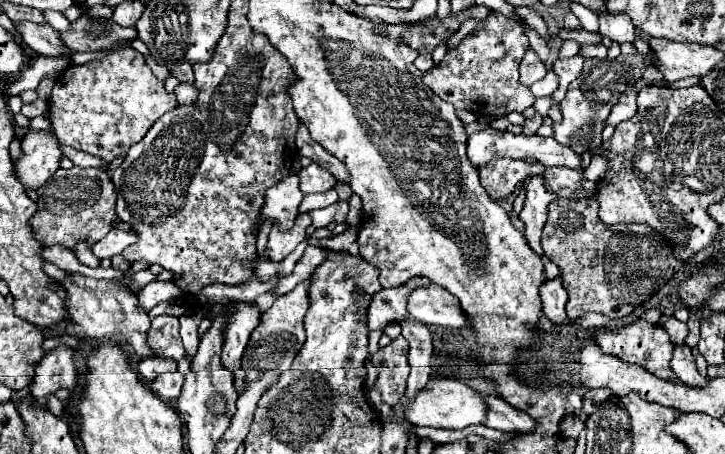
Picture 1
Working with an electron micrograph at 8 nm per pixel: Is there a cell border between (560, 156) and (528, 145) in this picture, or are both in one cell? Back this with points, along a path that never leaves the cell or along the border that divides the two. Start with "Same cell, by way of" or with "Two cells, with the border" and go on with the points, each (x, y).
Same cell, by way of (551, 157)

